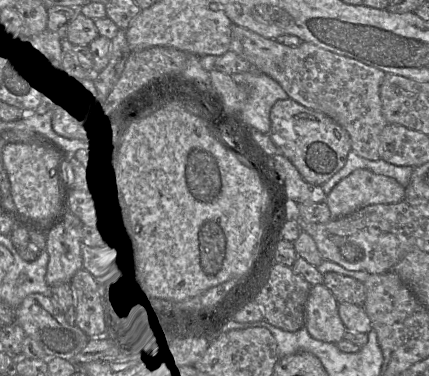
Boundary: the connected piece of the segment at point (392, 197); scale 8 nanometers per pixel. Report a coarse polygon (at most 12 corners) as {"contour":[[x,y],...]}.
{"contour":[[356,169],[330,191],[332,219],[398,203],[406,187]]}

